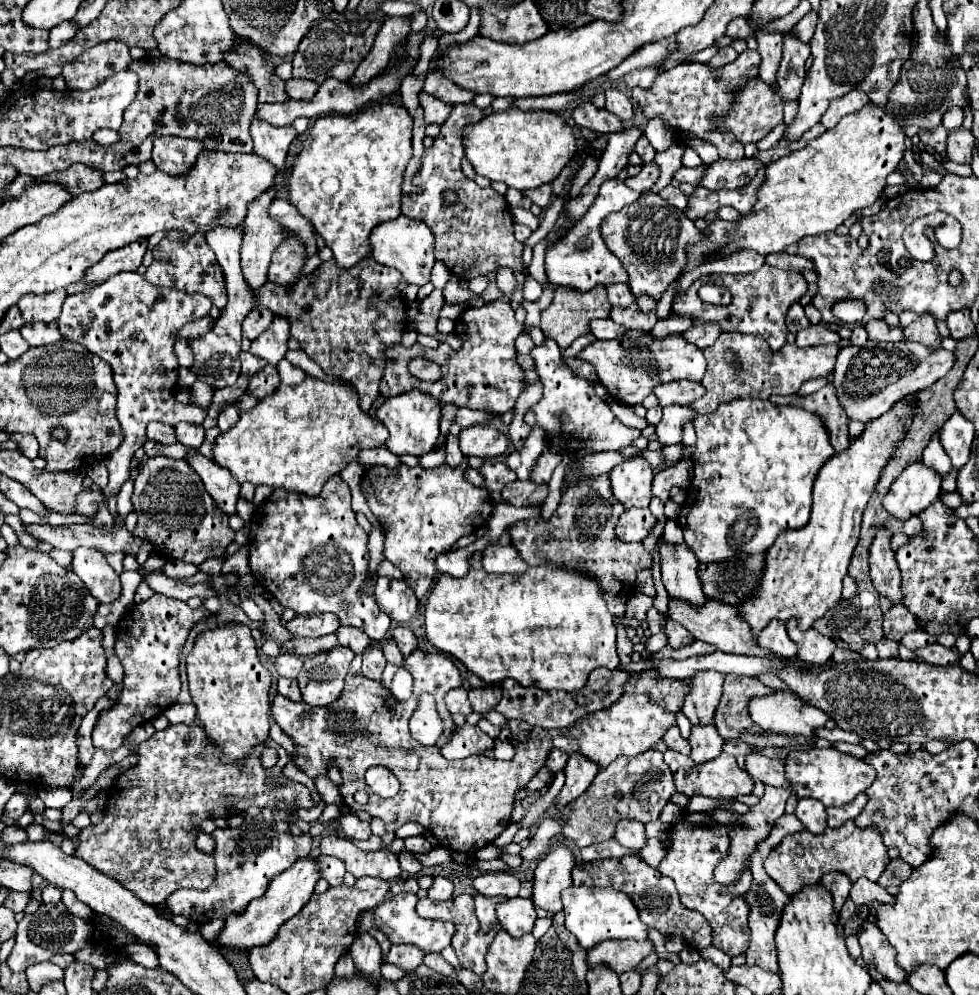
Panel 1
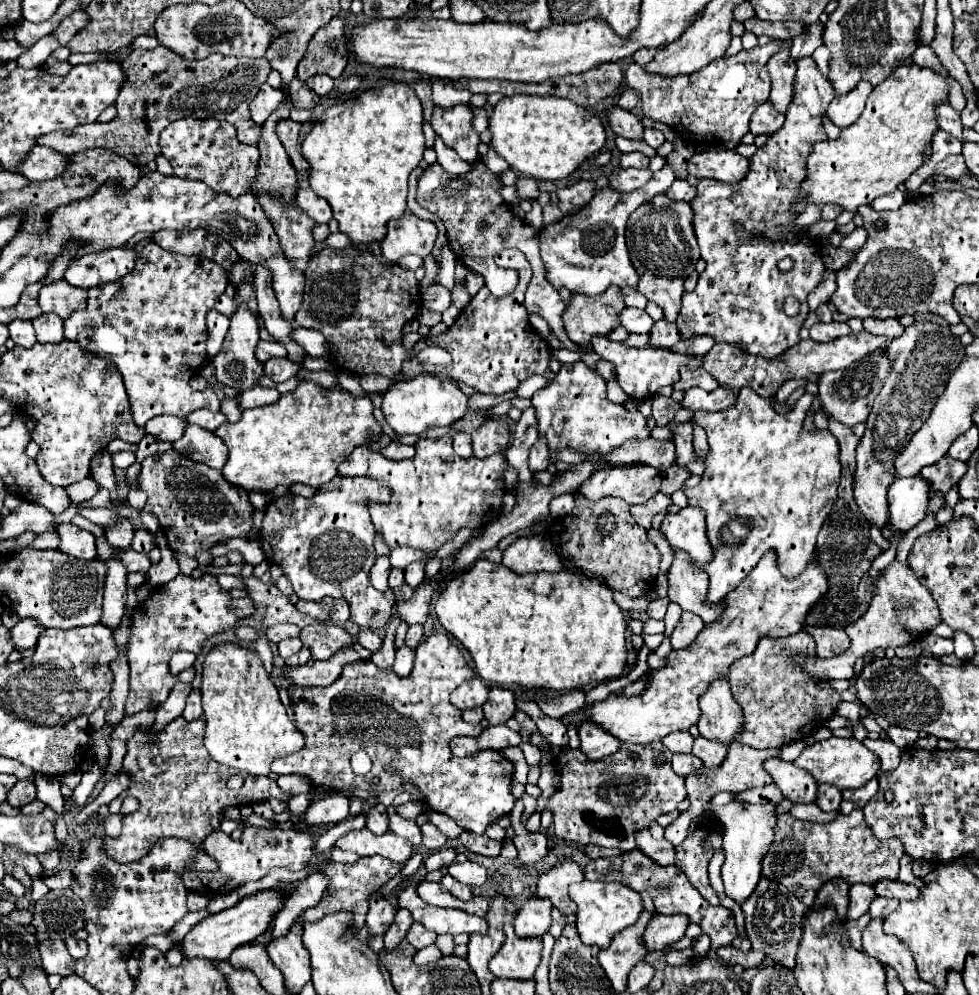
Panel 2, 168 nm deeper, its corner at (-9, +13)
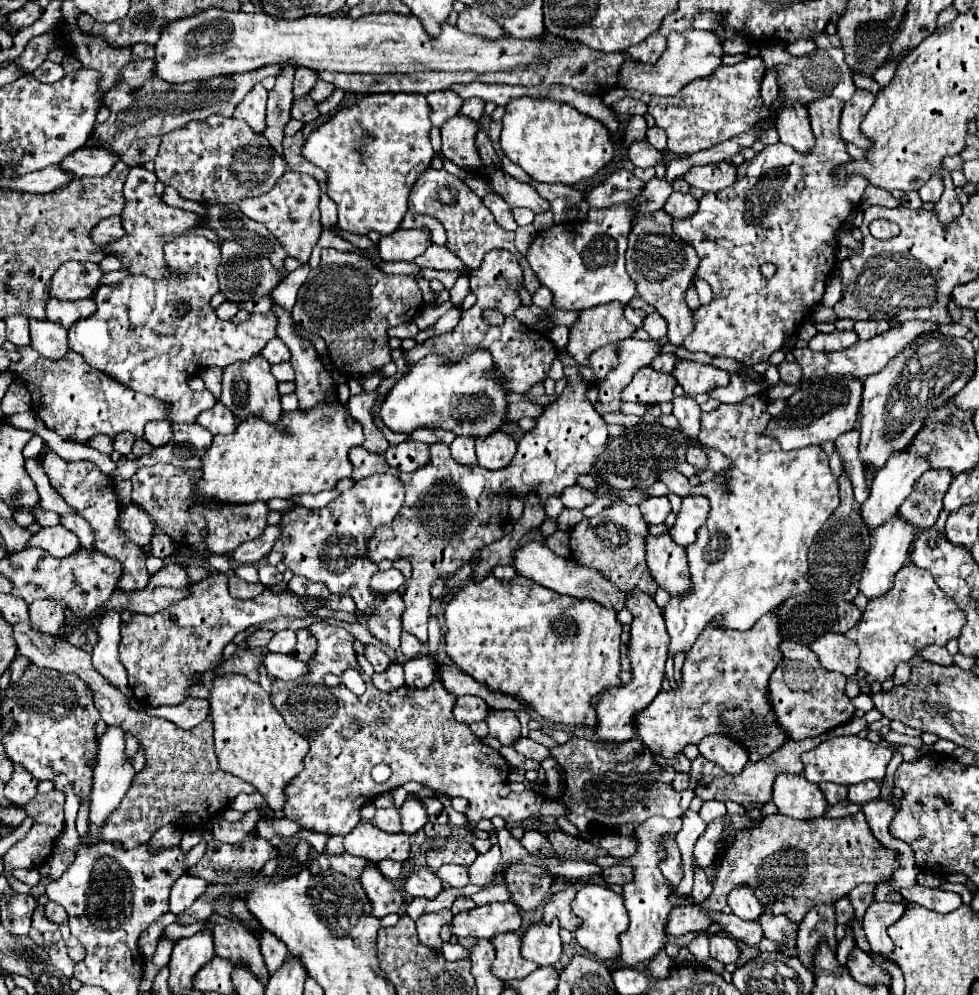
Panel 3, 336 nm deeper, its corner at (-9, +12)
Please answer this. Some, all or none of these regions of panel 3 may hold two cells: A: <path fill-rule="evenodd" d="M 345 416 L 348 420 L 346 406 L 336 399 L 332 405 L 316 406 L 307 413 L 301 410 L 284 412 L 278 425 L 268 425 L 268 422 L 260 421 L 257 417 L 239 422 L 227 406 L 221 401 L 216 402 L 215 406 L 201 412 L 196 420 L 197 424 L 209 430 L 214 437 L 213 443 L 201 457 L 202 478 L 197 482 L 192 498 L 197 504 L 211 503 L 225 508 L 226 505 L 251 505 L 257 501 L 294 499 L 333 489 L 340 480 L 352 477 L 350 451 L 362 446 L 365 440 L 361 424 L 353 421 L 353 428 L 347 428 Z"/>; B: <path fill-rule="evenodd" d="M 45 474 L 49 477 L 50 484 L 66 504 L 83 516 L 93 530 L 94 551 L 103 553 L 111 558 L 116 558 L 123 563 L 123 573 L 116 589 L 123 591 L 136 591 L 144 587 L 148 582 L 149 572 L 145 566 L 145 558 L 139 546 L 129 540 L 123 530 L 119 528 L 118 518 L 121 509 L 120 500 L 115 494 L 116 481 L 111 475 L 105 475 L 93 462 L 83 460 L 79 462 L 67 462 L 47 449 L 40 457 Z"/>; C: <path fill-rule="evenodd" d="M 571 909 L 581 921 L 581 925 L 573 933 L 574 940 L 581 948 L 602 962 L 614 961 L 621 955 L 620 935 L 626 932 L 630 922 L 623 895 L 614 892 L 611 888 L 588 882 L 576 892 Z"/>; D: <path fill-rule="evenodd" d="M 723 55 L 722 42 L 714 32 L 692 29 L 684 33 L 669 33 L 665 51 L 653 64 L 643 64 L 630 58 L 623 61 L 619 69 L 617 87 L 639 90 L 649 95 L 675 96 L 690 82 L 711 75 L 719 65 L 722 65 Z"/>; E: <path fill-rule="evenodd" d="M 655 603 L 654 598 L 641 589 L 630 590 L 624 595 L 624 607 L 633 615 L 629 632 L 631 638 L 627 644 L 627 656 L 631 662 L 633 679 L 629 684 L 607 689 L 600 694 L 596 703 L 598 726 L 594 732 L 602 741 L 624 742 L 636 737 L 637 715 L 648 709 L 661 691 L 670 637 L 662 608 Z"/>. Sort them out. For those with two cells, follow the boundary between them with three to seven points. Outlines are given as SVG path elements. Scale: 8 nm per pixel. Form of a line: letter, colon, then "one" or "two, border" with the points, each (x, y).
A: two, border (239, 422), (232, 433), (214, 436)
B: one
C: one
D: one
E: one

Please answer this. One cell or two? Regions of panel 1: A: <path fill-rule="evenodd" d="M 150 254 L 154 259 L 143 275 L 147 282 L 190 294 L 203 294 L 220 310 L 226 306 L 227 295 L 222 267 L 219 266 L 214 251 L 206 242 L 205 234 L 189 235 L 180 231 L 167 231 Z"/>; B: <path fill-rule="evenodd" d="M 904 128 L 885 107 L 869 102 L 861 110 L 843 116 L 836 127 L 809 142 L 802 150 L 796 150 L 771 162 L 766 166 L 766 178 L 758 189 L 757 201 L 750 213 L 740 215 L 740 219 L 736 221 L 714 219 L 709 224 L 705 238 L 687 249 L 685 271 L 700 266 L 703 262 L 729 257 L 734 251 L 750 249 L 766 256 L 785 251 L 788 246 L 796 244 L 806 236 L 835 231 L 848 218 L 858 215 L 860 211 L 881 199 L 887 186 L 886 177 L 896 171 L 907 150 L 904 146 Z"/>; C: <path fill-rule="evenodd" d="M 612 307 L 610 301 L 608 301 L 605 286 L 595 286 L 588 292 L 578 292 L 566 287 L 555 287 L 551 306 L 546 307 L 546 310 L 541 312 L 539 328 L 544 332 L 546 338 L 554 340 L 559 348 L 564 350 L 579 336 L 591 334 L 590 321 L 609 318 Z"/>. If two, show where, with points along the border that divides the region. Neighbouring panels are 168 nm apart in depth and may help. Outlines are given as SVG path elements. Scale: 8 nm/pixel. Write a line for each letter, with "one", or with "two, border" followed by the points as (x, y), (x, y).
A: one
B: one
C: one

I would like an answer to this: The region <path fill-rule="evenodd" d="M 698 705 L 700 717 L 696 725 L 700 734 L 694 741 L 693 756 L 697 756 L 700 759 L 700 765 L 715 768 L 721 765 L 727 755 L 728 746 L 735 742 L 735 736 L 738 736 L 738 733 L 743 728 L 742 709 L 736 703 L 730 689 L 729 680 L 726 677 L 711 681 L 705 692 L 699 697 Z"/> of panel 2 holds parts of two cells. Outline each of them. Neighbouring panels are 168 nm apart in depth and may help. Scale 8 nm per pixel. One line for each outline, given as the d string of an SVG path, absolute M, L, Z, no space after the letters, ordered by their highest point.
M726 677L711 681L699 697L699 733L709 740L721 741L730 746L743 728L743 713L736 703Z
M706 737L695 739L693 745L693 756L700 759L700 765L715 768L721 765L724 757L727 755L728 745L721 741L709 740Z

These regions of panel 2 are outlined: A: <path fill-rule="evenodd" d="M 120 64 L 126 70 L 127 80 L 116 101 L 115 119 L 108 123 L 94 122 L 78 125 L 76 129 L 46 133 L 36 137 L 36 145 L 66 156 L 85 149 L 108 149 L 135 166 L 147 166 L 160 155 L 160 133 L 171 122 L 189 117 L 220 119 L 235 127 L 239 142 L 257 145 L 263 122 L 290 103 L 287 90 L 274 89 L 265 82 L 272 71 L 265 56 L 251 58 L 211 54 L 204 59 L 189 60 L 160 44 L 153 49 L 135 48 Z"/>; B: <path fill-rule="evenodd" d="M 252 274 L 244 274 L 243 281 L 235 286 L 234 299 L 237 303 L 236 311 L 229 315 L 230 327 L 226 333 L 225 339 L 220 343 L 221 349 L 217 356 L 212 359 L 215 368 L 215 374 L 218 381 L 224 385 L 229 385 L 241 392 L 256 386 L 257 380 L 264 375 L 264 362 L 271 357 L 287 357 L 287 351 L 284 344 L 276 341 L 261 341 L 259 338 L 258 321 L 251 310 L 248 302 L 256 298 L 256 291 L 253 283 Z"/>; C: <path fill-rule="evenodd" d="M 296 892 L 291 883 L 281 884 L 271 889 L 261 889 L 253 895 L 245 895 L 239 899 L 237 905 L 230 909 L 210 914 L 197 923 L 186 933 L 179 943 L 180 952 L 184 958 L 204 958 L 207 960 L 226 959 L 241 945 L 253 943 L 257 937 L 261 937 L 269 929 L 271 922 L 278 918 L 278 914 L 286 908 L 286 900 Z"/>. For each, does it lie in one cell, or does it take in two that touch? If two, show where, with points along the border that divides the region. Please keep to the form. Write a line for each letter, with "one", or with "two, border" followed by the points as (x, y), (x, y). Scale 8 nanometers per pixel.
A: two, border (265, 83), (258, 88), (249, 105), (250, 117), (261, 125)
B: two, border (260, 340), (256, 343), (254, 356), (263, 363)
C: one

